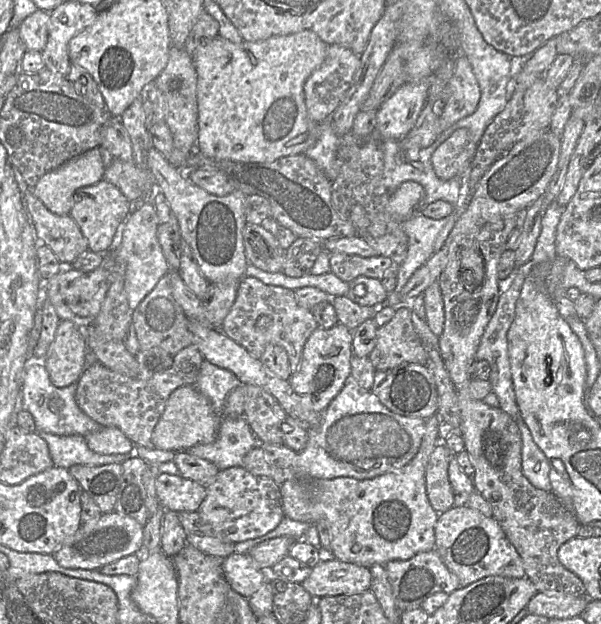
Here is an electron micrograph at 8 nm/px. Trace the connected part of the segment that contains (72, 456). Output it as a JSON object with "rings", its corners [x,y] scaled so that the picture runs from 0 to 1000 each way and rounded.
{"rings":[[[60,691],[78,710],[82,728],[92,748],[115,752],[121,745],[168,747],[173,744],[205,742],[223,732],[225,724],[215,728],[165,728],[155,724],[138,699],[100,699],[70,691]]]}

